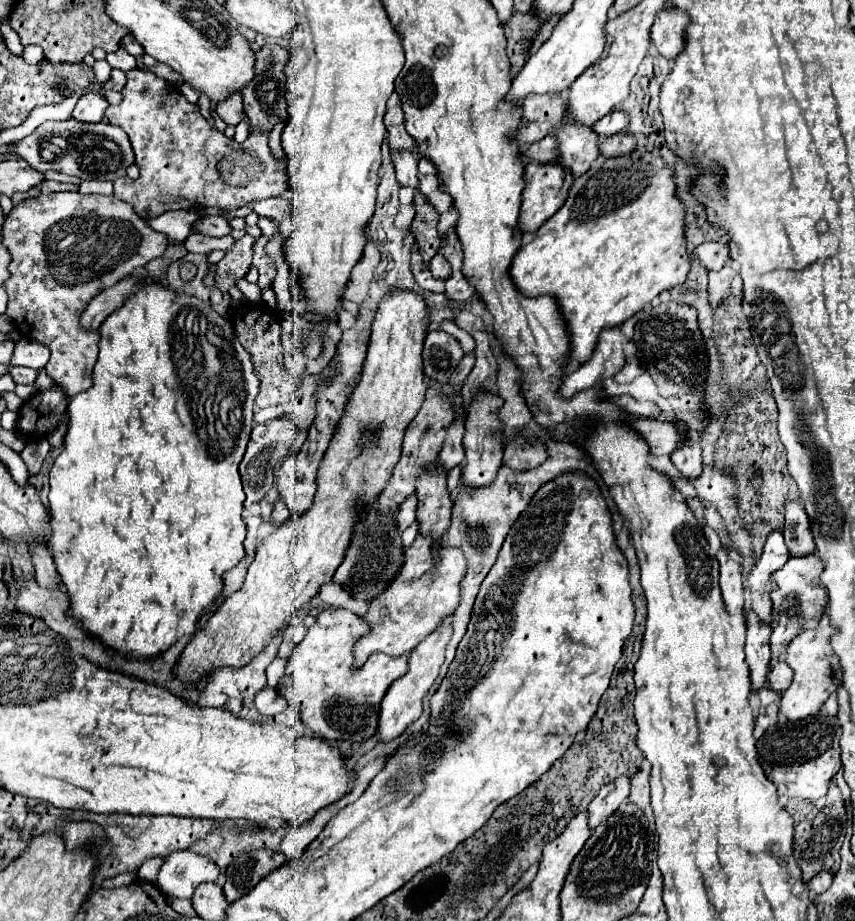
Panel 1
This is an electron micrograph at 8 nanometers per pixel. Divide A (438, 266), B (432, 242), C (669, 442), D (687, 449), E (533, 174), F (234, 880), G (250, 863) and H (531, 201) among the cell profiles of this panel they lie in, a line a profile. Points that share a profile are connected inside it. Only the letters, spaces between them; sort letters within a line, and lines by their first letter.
A
B
C
D
E H
F G

